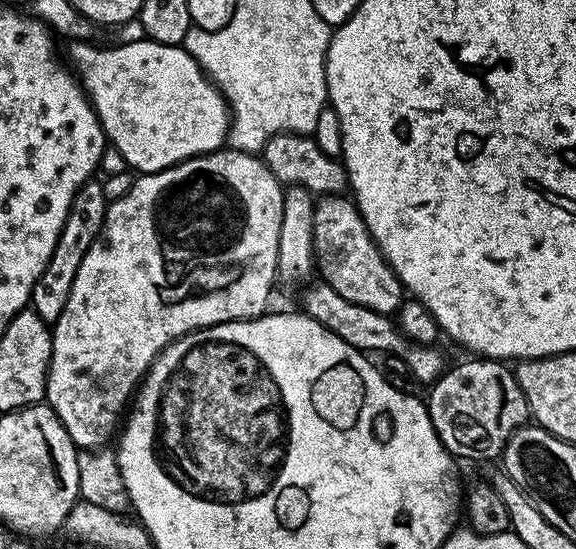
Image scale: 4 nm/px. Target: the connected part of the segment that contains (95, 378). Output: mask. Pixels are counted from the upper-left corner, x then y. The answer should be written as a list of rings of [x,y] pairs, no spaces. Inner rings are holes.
[[[226,146],[216,152],[208,152],[202,156],[193,156],[190,160],[179,162],[170,168],[158,172],[146,172],[134,179],[131,190],[123,194],[123,198],[112,201],[106,207],[105,221],[101,233],[95,242],[83,254],[83,262],[79,262],[79,270],[73,279],[71,294],[67,298],[67,306],[63,306],[63,314],[52,325],[53,353],[49,363],[49,377],[45,387],[45,400],[49,407],[55,410],[59,422],[67,430],[67,434],[81,450],[101,450],[105,444],[118,431],[124,413],[130,407],[135,393],[146,372],[155,362],[155,358],[173,340],[185,336],[207,326],[215,326],[232,320],[254,320],[270,307],[269,295],[273,292],[273,282],[278,279],[277,255],[279,254],[280,223],[283,220],[283,200],[285,189],[280,180],[271,174],[260,155],[240,147]]]

